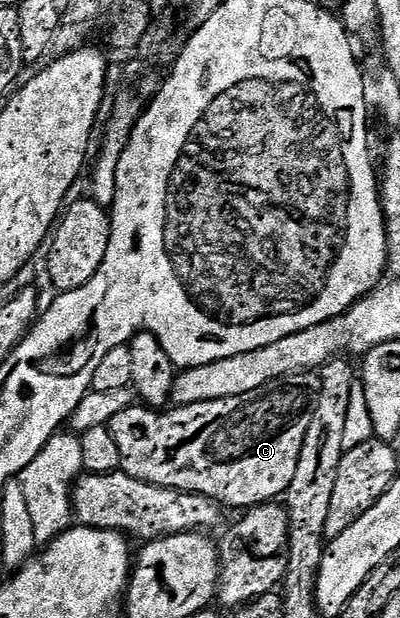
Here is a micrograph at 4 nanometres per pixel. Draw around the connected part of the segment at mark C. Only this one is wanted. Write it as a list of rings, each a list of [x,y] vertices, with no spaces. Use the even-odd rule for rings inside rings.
[[[296,380],[268,382],[249,394],[176,406],[163,412],[139,404],[129,406],[118,412],[118,416],[110,419],[107,425],[120,453],[119,469],[132,478],[155,486],[201,494],[224,508],[249,508],[279,499],[290,488],[310,419],[308,390],[302,383],[292,381]]]

